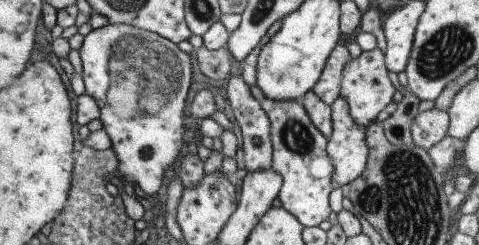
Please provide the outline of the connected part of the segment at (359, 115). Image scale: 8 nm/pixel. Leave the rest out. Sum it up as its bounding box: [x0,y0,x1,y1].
[340,48,395,128]

